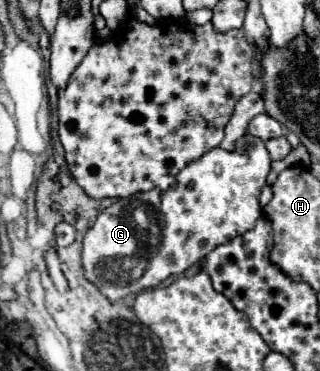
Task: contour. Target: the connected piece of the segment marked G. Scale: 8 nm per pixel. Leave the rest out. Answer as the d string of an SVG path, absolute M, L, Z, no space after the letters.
M252 135L240 137L234 151L224 151L220 147L208 151L198 161L186 165L178 175L166 175L152 191L134 193L130 197L114 201L110 207L100 211L82 241L82 265L84 275L98 291L112 299L124 299L136 295L144 289L152 289L172 275L184 273L196 261L204 259L218 245L226 245L238 235L250 231L262 217L262 207L258 203L260 191L266 183L270 171L270 157L264 141Z

